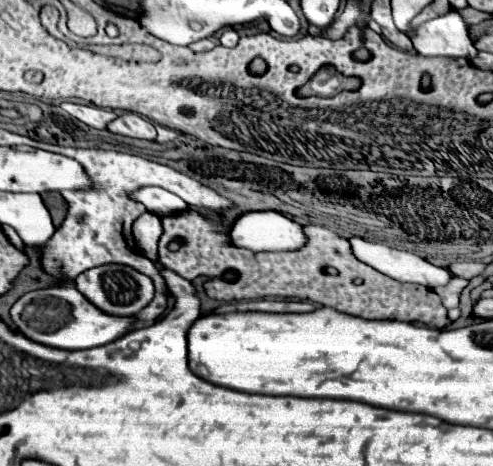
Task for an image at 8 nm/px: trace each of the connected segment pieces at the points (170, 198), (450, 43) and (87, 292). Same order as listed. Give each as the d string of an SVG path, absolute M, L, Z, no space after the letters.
M143 187L133 195L133 199L141 201L147 207L147 211L151 211L159 217L187 209L187 203L181 197L169 193L161 187Z
M449 11L447 15L441 15L417 27L411 41L415 51L423 57L473 59L477 55L477 49L469 39L467 25L455 11Z
M107 263L101 267L93 267L89 271L83 271L75 279L75 283L77 283L77 289L91 303L95 303L101 311L105 311L109 315L135 315L143 307L147 307L155 295L153 281L147 275L135 271L133 267L125 267L119 263Z

